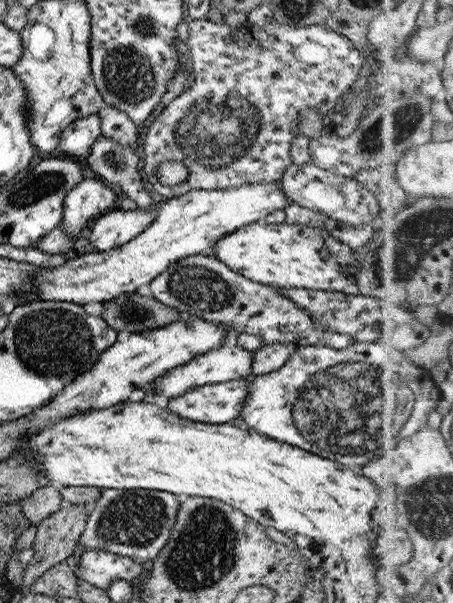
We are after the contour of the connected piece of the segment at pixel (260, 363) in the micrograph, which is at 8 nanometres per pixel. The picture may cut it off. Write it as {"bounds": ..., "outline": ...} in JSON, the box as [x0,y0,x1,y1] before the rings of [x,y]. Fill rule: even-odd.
{"bounds":[250,343,296,375],"outline":[[[287,343],[262,344],[252,352],[250,375],[267,374],[281,368],[296,349]]]}

